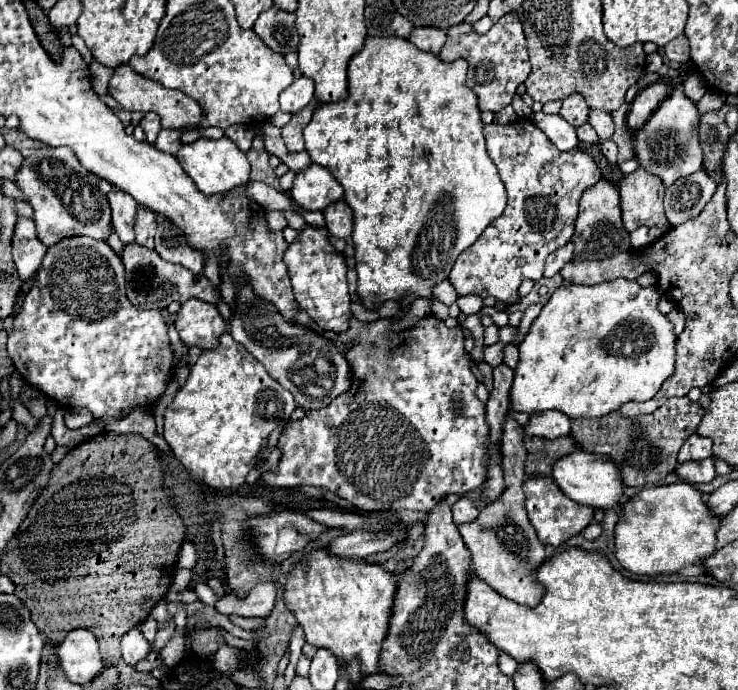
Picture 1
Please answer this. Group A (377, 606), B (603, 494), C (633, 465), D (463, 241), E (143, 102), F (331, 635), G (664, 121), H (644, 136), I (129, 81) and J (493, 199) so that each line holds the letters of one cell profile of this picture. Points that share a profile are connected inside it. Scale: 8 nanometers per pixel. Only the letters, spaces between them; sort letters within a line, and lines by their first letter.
A F
B
C
D J
E I
G H

